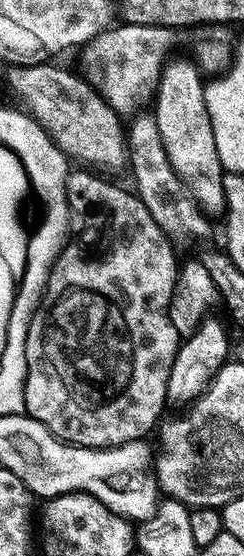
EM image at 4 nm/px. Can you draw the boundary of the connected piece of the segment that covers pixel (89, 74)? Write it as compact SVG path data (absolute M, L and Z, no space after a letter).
M111 25L81 47L80 73L119 116L137 115L151 105L178 34L177 29L168 26Z

